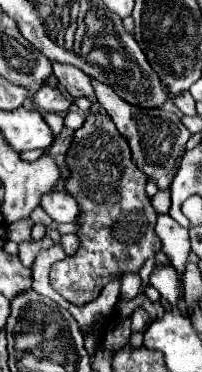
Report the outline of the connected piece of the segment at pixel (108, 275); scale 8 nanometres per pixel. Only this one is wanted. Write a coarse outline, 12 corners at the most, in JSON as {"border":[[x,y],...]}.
{"border":[[87,114],[65,154],[79,250],[51,286],[87,304],[161,250],[127,138]]}

